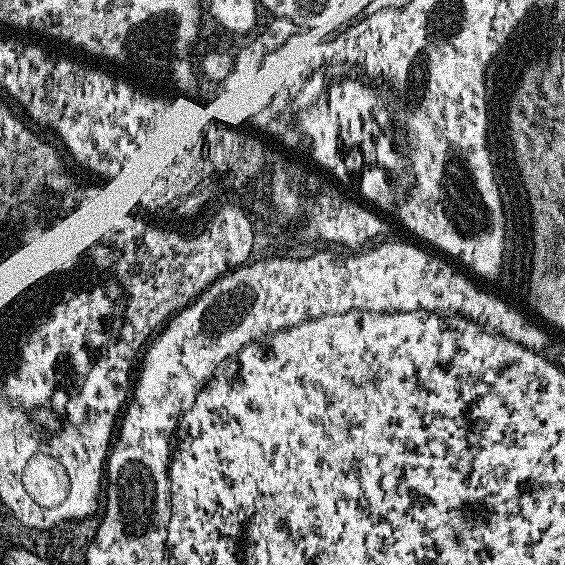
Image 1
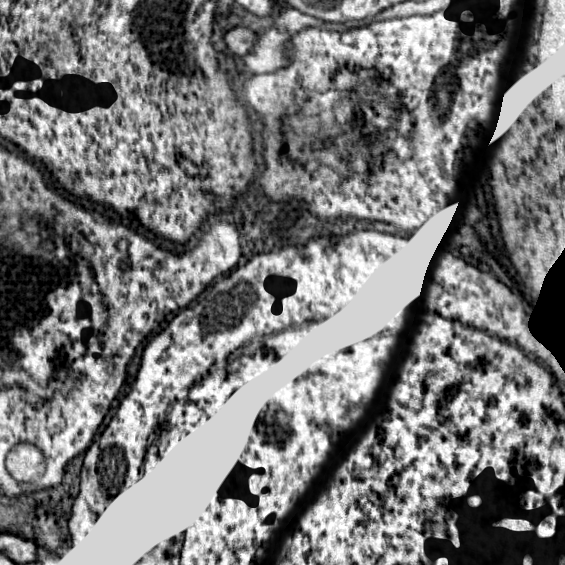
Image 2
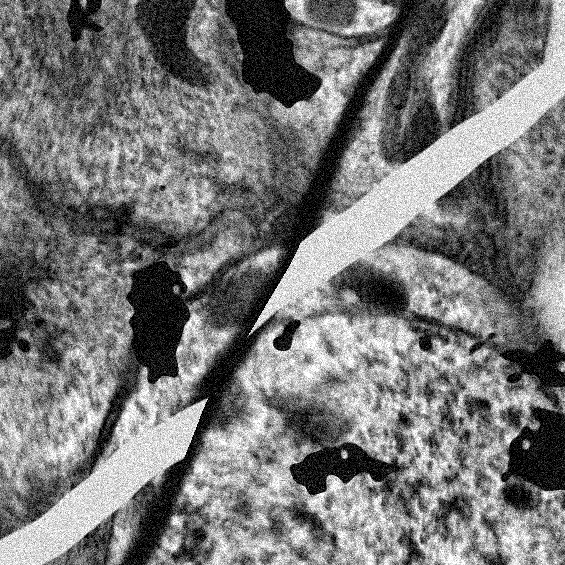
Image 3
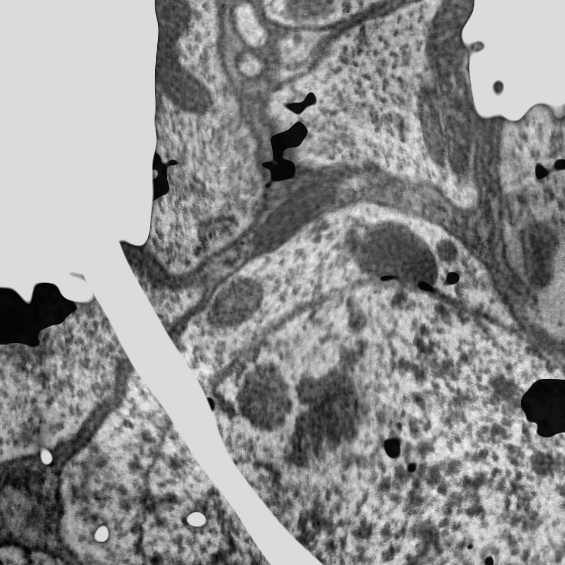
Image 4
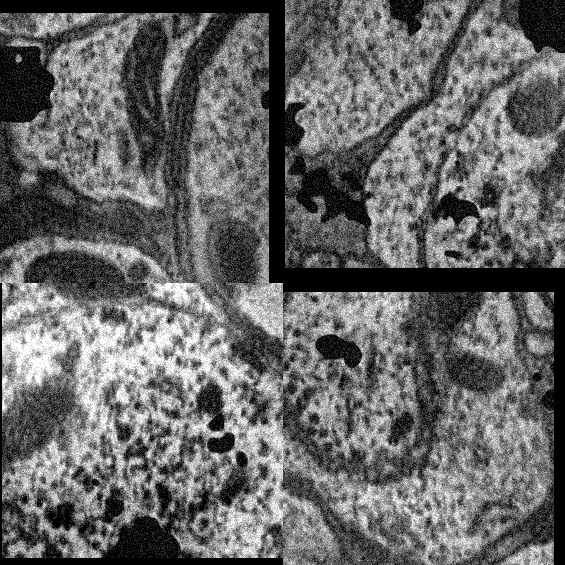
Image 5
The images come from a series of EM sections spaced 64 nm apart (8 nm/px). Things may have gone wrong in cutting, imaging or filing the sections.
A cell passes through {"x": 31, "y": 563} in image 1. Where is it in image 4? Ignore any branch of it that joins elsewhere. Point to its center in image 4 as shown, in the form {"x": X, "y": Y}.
{"x": 12, "y": 556}

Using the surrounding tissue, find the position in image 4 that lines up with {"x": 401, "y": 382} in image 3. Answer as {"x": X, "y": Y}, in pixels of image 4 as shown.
{"x": 416, "y": 359}

